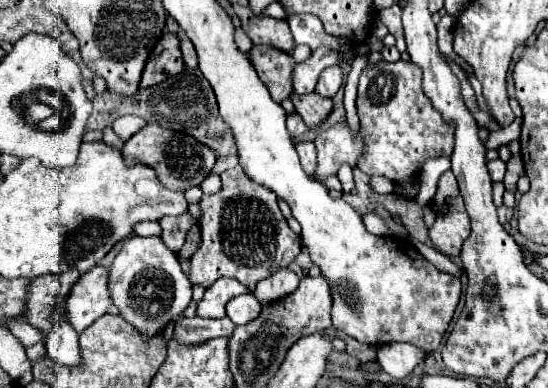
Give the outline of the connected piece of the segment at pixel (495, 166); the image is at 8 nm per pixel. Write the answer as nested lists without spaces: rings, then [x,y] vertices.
[[[500,158],[492,160],[492,162],[488,162],[488,172],[490,172],[492,182],[502,182],[504,180],[504,172],[506,172],[506,164]]]

